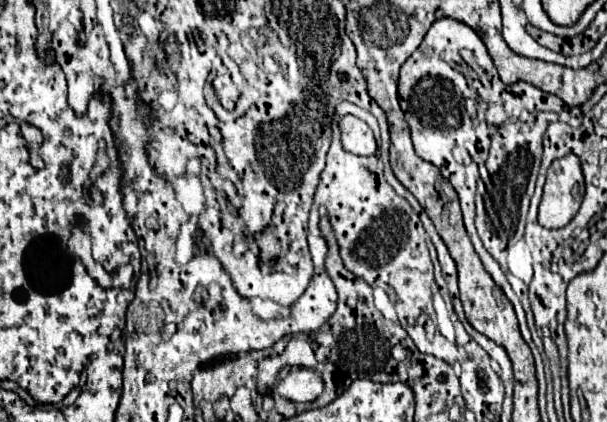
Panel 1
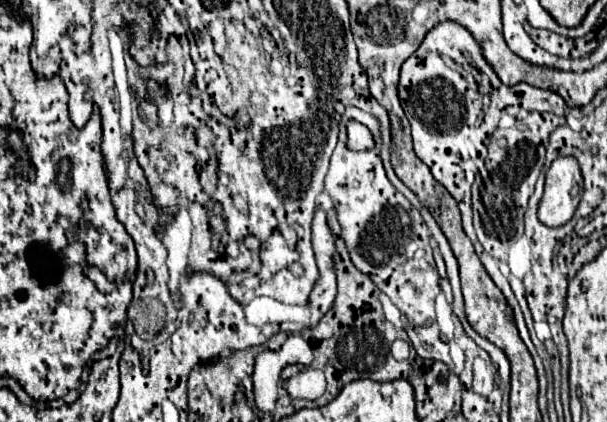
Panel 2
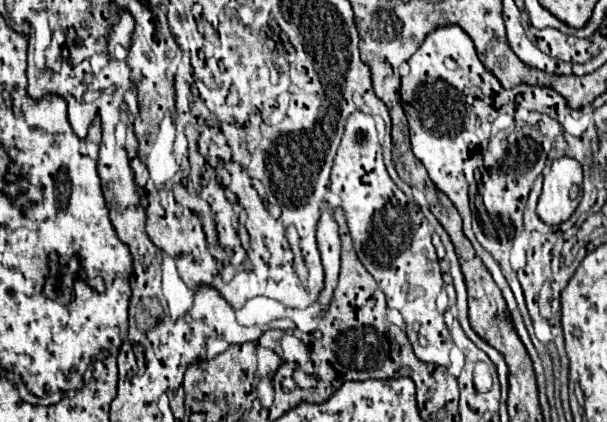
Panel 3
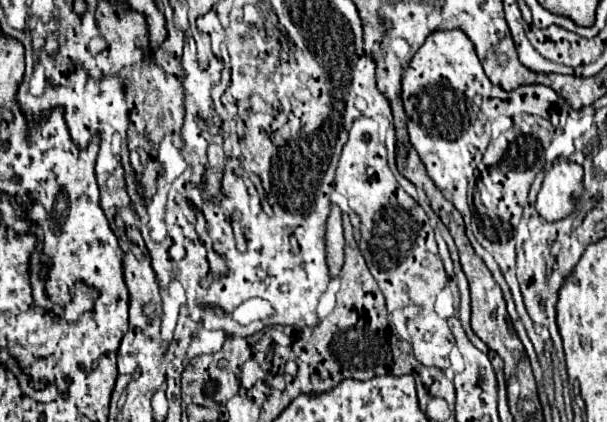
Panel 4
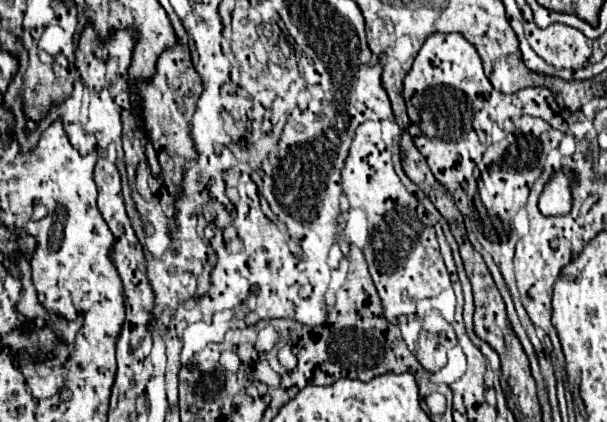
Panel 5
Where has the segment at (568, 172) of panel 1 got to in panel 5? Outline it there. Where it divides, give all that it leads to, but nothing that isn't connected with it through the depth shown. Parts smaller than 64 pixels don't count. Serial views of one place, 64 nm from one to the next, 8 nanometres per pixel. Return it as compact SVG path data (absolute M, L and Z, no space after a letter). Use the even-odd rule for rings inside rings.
M562 170L556 172L554 178L546 184L546 188L538 200L538 208L546 216L564 216L570 212L572 196L570 196L566 172L562 172Z

